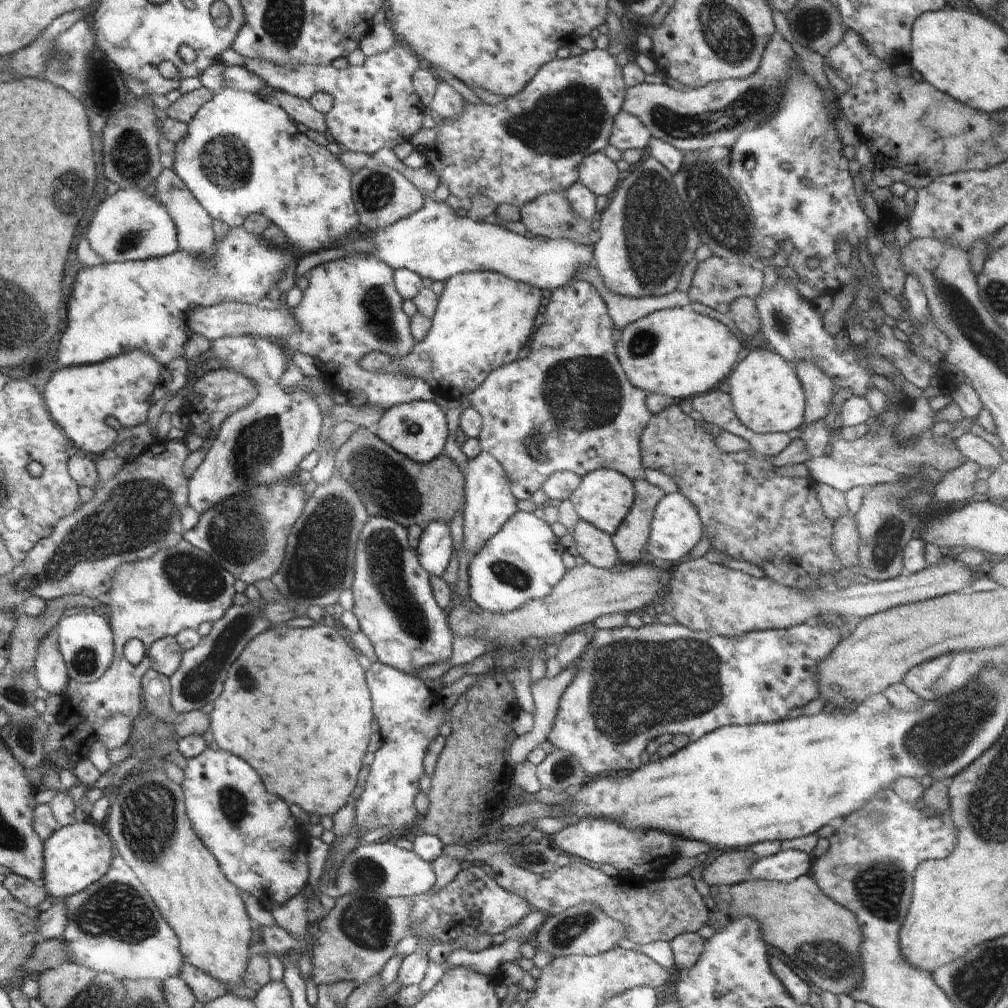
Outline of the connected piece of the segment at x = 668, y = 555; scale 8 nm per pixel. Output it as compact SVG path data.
M669 493L664 495L660 502L656 505L653 512L653 519L651 522L651 533L648 539L648 544L645 550L652 554L655 562L682 562L685 560L689 552L698 544L703 535L703 526L698 510L682 493Z

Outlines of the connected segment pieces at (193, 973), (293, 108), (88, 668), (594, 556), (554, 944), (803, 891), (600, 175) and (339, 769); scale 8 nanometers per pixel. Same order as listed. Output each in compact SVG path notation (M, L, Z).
M185 963L179 976L190 987L197 1000L204 1005L225 993L222 983L193 964Z
M274 91L272 101L280 105L288 116L298 124L304 124L306 128L327 134L325 115L318 112L309 99L303 99L284 91Z
M79 611L63 617L55 626L59 647L67 666L67 675L79 683L97 681L110 668L112 660L112 626L98 612Z
M578 519L571 533L575 551L588 564L601 569L611 569L619 564L618 553L611 536L585 520Z
M580 903L555 915L546 916L533 941L538 950L547 952L555 959L568 955L597 955L614 948L622 938L625 938L622 923L610 918L600 907Z
M807 874L791 883L767 881L754 877L731 886L732 900L728 904L730 920L752 917L761 926L761 935L768 948L774 946L784 954L784 962L808 978L812 986L834 994L846 994L855 989L861 979L860 942L862 932L850 910L838 906L825 895Z
M604 150L589 154L579 164L578 181L596 196L610 194L622 177L623 173L616 167L616 162L612 161Z
M330 619L322 623L315 622L310 627L292 628L283 624L270 626L270 628L254 637L238 660L235 661L235 664L231 665L222 695L211 705L210 724L214 742L218 744L218 748L228 750L232 754L240 754L240 758L248 758L248 762L252 762L252 766L256 766L256 772L260 774L260 778L264 778L264 782L268 782L268 790L272 790L272 794L276 794L278 798L284 798L288 804L300 806L314 820L320 820L325 816L333 816L360 790L362 783L364 772L360 772L360 770L362 770L362 760L364 760L364 754L366 754L366 748L368 748L368 740L372 736L374 716L372 716L370 694L368 694L366 680L364 680L364 670L356 662L357 653L354 647L350 647L344 641Z

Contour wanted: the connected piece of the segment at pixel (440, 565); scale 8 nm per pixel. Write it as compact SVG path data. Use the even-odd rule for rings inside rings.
M429 522L422 531L418 548L418 562L429 575L441 577L454 557L452 537L448 525Z

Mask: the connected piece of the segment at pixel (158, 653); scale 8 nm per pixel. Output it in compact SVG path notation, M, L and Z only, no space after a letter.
M164 637L146 650L151 667L160 674L169 677L180 666L183 650L176 637Z

